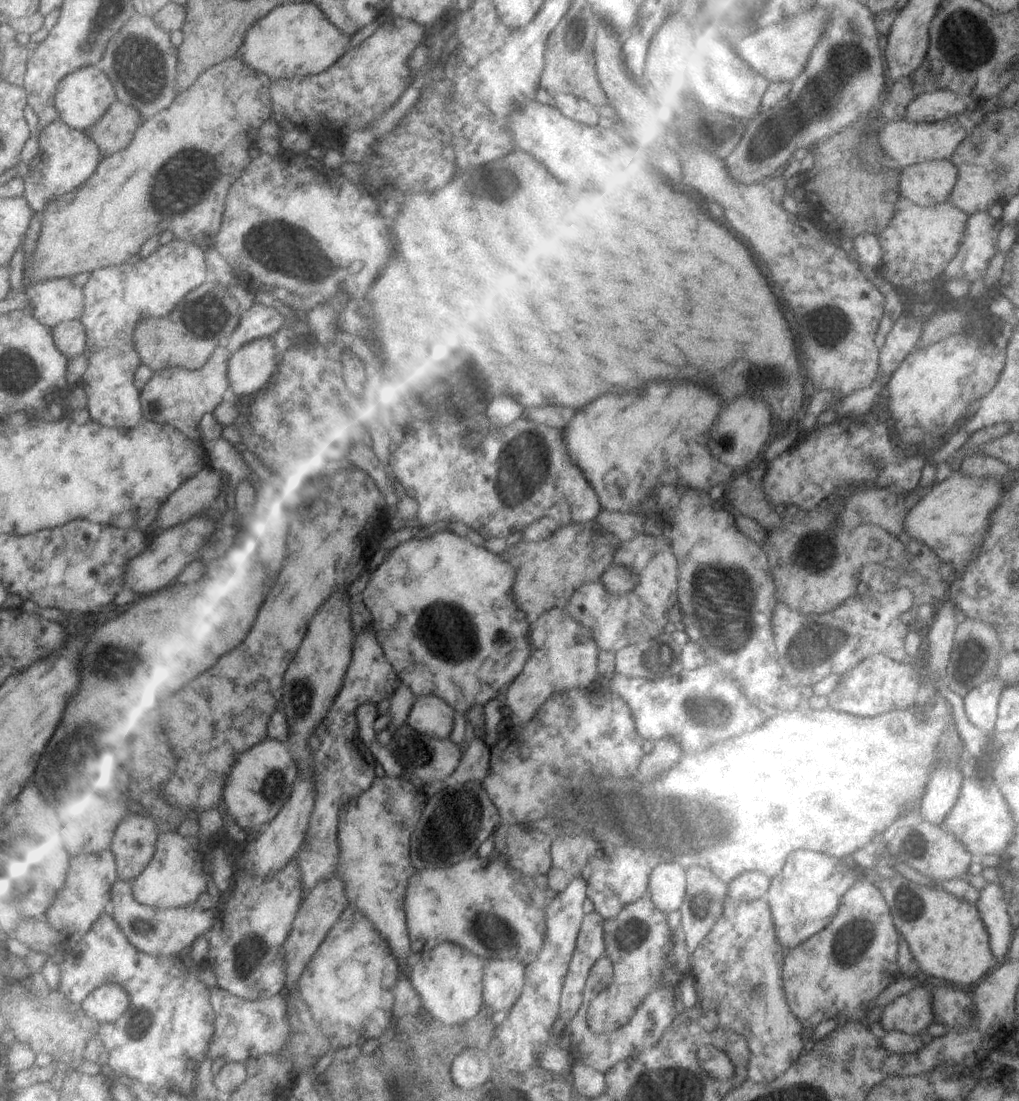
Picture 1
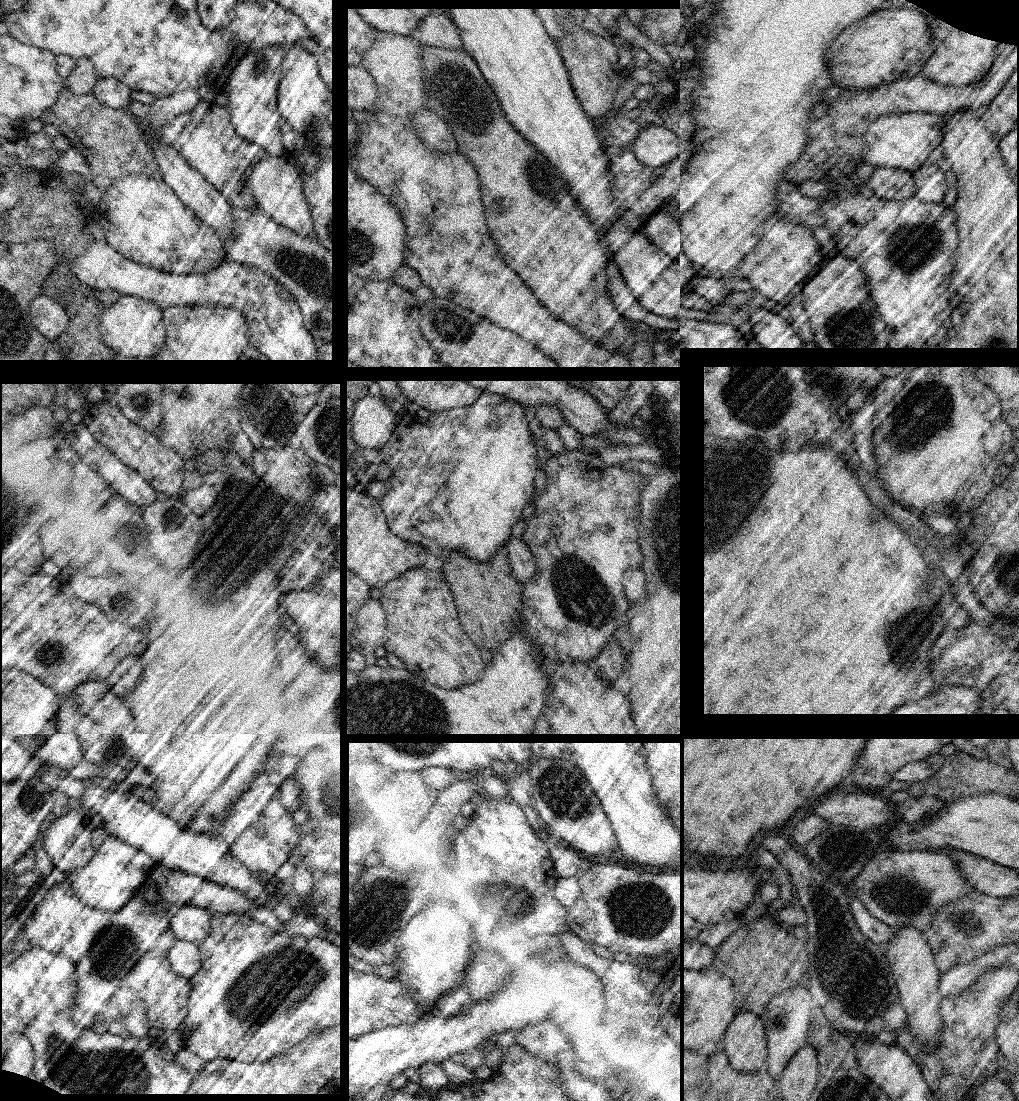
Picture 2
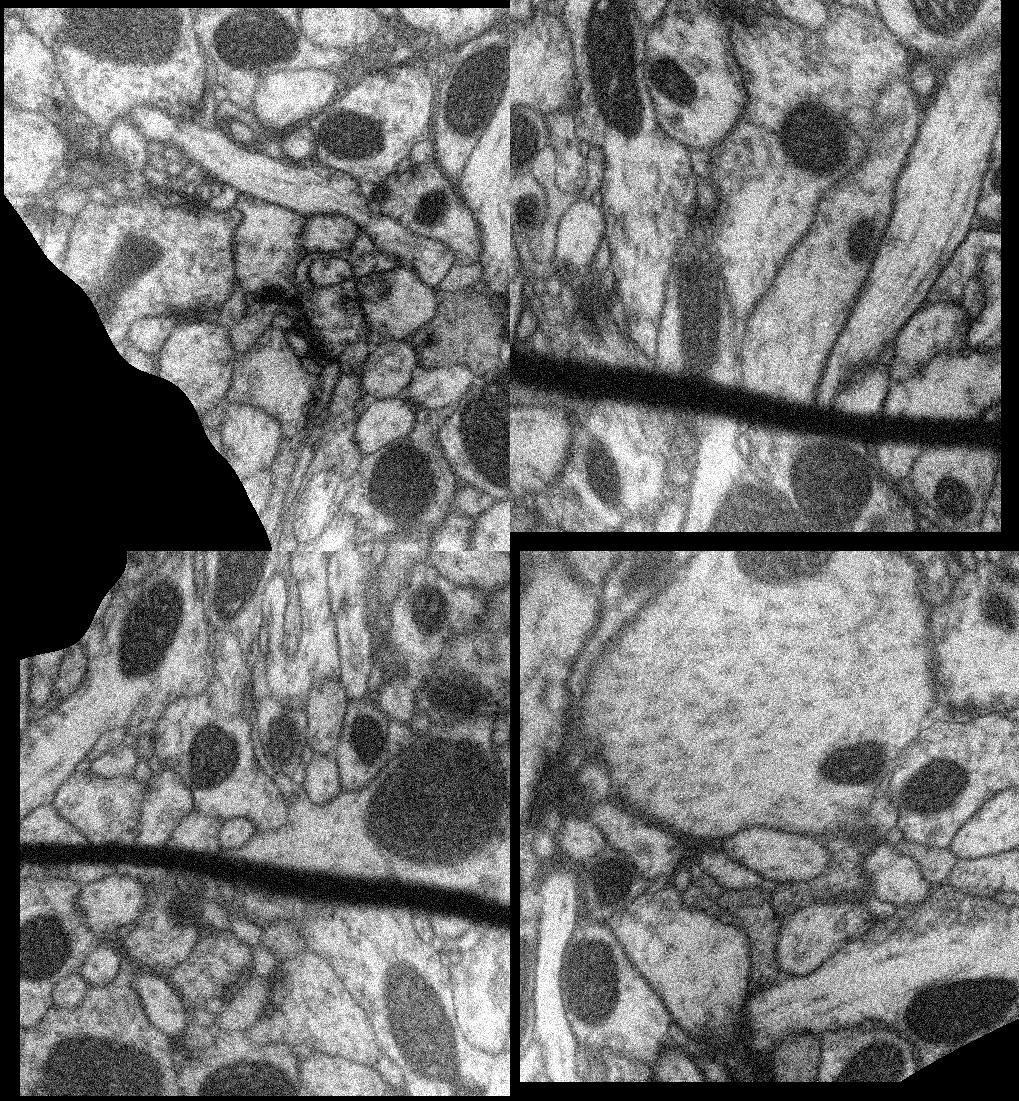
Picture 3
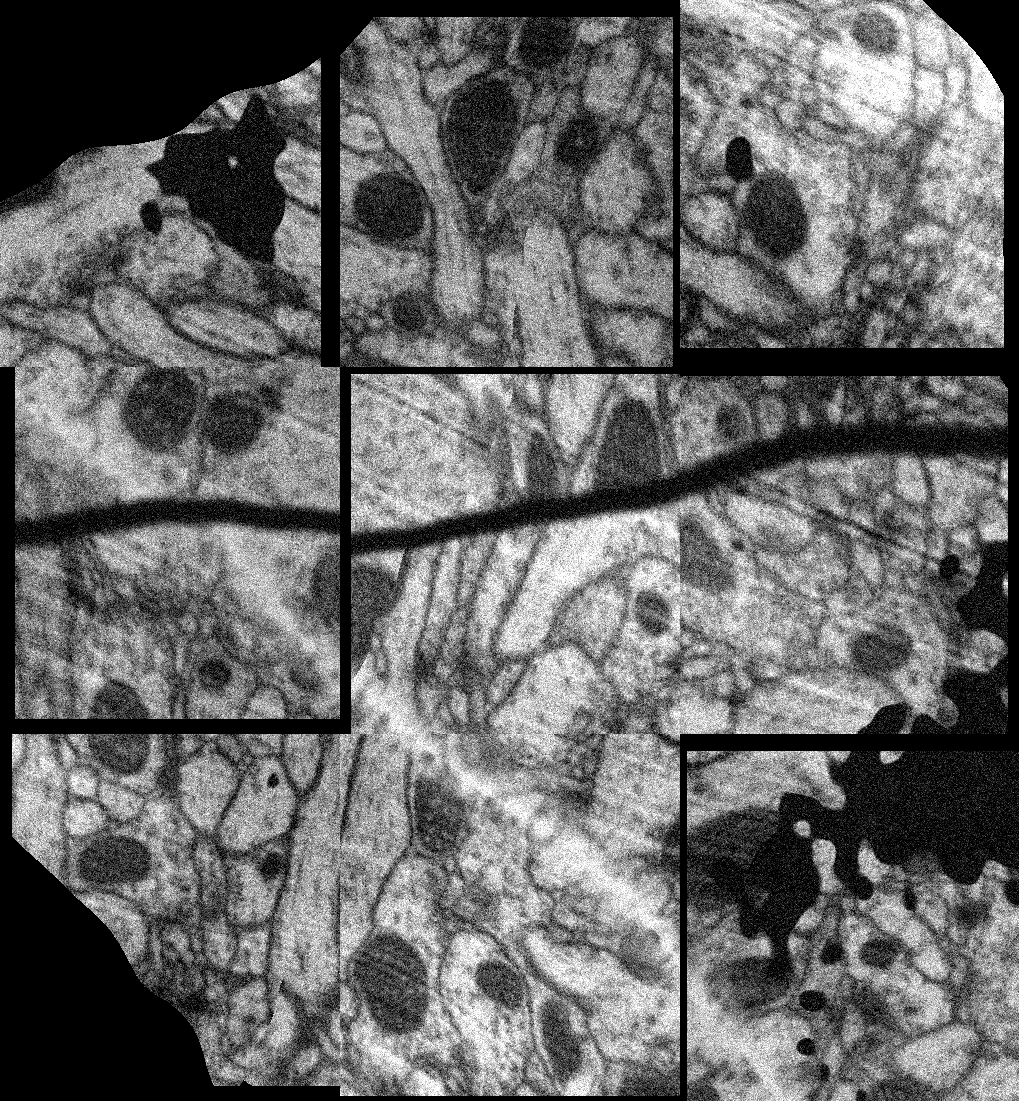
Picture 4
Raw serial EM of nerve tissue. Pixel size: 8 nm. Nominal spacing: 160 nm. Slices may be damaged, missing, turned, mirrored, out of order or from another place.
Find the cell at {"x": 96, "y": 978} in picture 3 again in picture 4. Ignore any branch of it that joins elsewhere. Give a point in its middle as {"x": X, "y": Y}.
{"x": 995, "y": 526}

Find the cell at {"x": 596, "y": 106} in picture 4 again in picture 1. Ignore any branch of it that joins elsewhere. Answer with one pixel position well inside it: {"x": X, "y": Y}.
{"x": 931, "y": 183}

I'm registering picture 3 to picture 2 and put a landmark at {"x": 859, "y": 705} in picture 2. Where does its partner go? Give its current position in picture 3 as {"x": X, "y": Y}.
{"x": 733, "y": 791}

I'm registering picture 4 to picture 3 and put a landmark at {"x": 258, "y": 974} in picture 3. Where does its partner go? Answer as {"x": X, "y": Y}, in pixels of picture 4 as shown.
{"x": 862, "y": 551}

